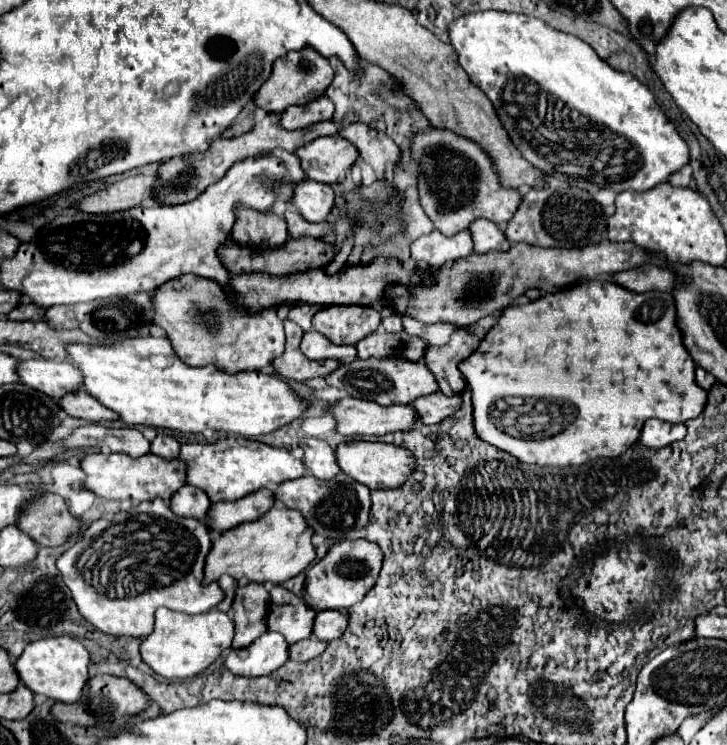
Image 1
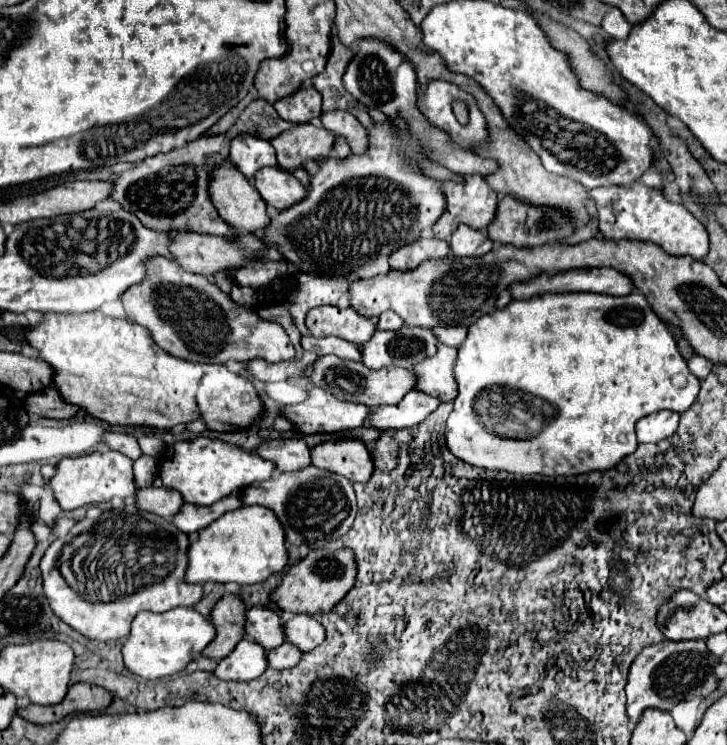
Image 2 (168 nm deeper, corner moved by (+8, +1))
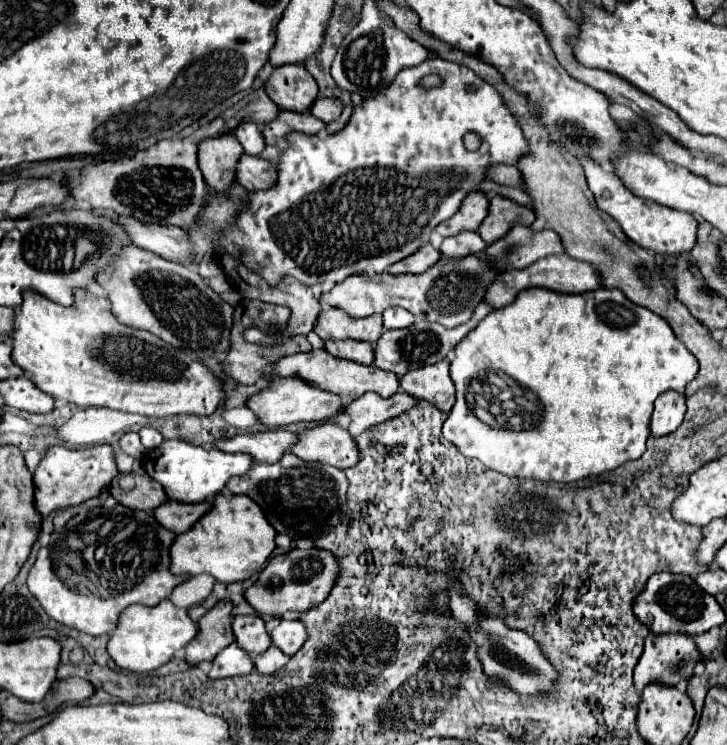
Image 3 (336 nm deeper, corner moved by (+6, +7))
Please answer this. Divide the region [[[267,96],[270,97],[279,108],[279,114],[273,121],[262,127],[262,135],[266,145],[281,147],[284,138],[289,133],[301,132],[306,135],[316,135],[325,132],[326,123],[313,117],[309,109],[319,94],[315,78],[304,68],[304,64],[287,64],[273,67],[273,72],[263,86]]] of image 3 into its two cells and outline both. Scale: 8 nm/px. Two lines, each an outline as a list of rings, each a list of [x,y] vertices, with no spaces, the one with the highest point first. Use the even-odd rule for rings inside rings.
[[[304,64],[273,67],[263,88],[280,110],[296,113],[309,112],[319,94],[315,78]]]
[[[280,110],[273,121],[262,127],[266,145],[281,147],[289,133],[301,132],[316,135],[325,132],[326,123],[313,117],[311,112],[296,113]]]

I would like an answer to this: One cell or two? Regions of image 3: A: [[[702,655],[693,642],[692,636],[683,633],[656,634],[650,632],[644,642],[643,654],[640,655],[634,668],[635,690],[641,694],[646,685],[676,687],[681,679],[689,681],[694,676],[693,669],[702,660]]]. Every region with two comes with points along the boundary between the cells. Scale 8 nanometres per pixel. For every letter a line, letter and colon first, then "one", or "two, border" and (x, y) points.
A: one

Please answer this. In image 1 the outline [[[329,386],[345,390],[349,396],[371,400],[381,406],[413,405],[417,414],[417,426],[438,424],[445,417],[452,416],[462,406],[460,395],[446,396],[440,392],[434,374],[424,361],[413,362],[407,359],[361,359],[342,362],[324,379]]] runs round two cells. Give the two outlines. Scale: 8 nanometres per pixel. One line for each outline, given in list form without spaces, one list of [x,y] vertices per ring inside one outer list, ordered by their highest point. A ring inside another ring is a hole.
[[[361,359],[342,362],[324,379],[329,386],[345,390],[349,396],[371,400],[381,406],[412,405],[421,396],[428,396],[439,390],[437,379],[424,361],[413,362],[407,359]]]
[[[440,390],[421,396],[412,402],[415,414],[417,414],[417,426],[431,426],[438,424],[445,417],[452,416],[462,406],[460,395],[446,396]]]

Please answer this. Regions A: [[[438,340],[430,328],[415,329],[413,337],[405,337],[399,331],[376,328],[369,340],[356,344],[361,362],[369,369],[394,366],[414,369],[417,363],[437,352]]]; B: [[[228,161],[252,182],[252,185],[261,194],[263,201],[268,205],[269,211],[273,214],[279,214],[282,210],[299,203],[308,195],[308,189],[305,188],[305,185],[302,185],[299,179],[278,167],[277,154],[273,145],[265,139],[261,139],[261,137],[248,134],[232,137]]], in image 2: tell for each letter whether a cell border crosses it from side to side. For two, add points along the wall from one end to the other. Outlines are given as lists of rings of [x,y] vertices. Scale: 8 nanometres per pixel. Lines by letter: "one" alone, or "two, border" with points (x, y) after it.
A: one
B: two, border (277, 166), (264, 166), (251, 181)

